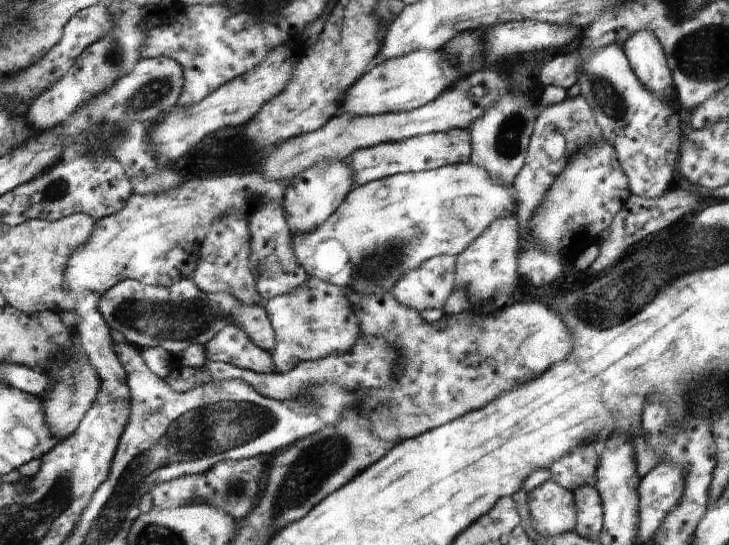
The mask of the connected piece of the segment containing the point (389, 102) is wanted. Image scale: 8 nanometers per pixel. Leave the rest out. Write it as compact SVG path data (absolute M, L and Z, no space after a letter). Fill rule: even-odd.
M476 31L458 34L450 44L436 51L417 51L404 57L382 61L374 69L350 87L342 98L340 110L356 116L364 114L384 114L397 111L412 111L424 104L433 102L453 83L468 72L478 70L480 34Z

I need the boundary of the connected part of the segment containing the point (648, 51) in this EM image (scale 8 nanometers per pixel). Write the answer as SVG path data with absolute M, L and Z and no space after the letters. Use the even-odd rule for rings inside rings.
M637 31L624 42L623 51L637 78L647 89L654 91L661 101L670 102L674 90L673 76L666 66L656 35L649 31Z

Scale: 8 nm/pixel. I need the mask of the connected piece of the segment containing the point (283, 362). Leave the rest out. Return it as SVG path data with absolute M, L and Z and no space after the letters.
M310 277L303 286L266 300L266 312L272 322L276 345L272 355L275 372L286 373L296 365L318 361L330 354L348 352L360 339L359 321L351 310L345 290Z

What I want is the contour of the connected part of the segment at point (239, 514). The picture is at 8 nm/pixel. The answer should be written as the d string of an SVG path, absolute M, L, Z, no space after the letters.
M253 457L242 461L219 461L213 470L205 474L186 476L157 485L151 495L153 496L154 509L174 509L186 507L191 504L207 504L222 510L234 521L244 520L252 511L263 484L260 476L263 476L262 458Z

